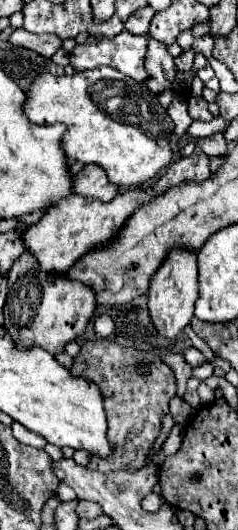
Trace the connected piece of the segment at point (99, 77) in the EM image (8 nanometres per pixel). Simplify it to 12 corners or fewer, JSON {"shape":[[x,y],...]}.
{"shape":[[109,66],[39,76],[33,122],[119,188],[173,160],[175,124]]}

